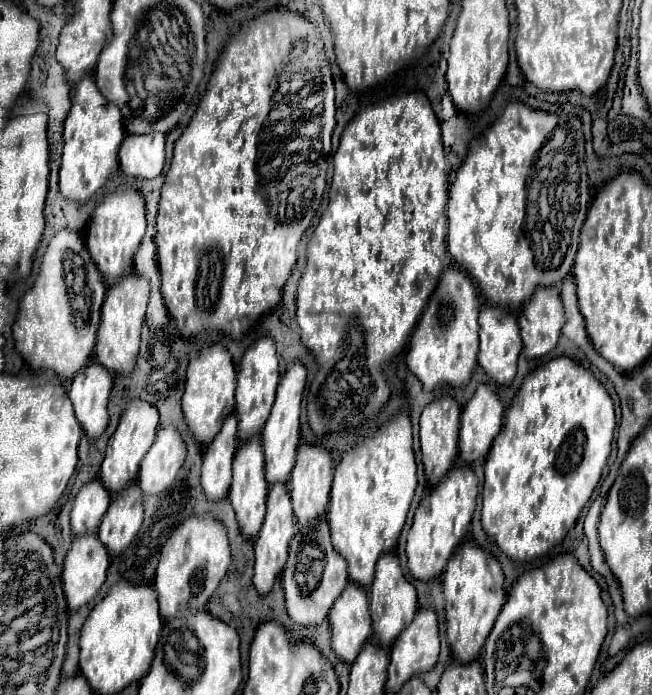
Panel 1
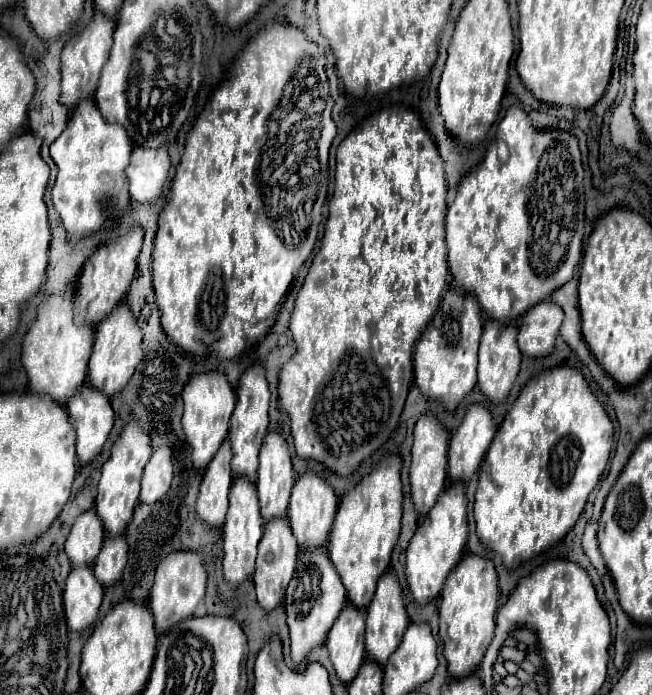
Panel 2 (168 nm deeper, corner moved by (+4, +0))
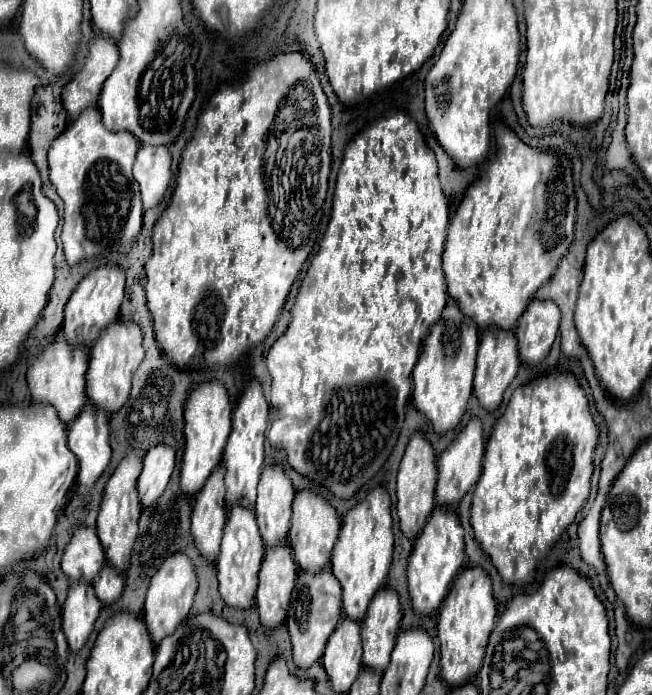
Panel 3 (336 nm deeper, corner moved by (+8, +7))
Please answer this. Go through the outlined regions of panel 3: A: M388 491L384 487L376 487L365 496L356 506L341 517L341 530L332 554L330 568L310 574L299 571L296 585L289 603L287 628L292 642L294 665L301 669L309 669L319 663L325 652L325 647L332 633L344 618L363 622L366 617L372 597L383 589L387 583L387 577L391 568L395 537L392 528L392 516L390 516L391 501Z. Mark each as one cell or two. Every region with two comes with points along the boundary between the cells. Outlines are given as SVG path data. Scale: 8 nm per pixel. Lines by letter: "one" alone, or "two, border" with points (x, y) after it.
A: two, border (330, 568), (331, 573), (341, 588), (341, 605), (344, 617)

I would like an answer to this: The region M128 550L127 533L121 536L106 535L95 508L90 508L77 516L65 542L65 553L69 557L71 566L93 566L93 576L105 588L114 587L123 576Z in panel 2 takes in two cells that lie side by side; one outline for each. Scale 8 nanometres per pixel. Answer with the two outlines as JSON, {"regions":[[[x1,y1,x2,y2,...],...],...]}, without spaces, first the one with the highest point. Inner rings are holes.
{"regions":[[[95,508,80,513,65,542,65,553,71,566,93,566,105,536,104,525]],[[127,533,104,537,100,553,93,563,93,576,105,588,114,587,123,576,128,550]]]}

